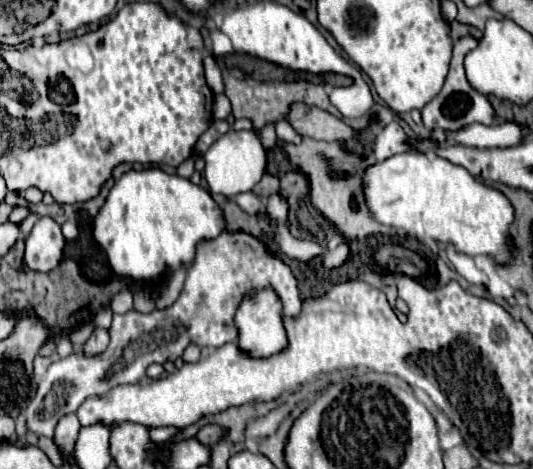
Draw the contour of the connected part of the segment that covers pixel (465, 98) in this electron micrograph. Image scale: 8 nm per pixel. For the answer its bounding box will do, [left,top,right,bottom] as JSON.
[421,36,493,132]

